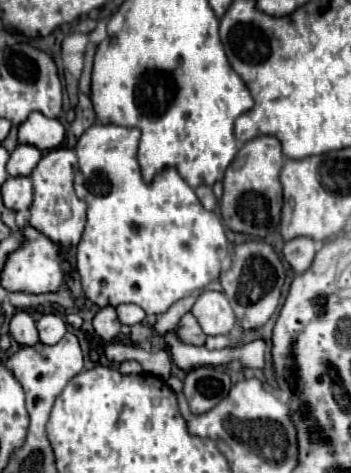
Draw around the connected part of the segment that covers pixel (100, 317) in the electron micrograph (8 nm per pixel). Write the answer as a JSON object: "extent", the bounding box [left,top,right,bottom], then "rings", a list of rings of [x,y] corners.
{"extent":[93,306,121,342],"rings":[[[105,306],[101,308],[95,318],[93,318],[93,328],[95,328],[95,334],[103,340],[103,342],[109,342],[111,338],[115,338],[119,334],[119,328],[121,328],[121,322],[117,318],[117,312],[113,306]]]}

